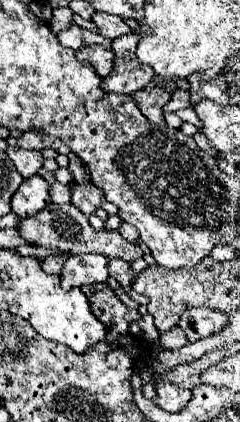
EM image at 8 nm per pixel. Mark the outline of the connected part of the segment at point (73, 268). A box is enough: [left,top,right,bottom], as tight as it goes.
[60,254,108,288]

